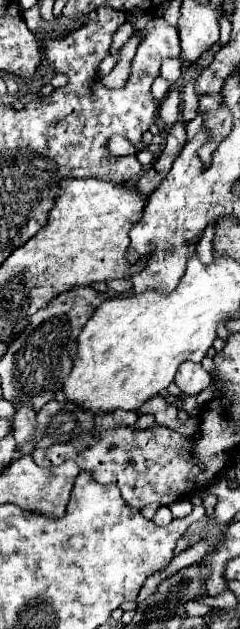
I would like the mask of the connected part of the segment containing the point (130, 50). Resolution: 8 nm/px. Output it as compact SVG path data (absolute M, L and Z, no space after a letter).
M135 31L128 43L123 46L119 60L110 74L100 79L100 82L110 88L123 87L131 74L131 62L136 53L143 31Z

